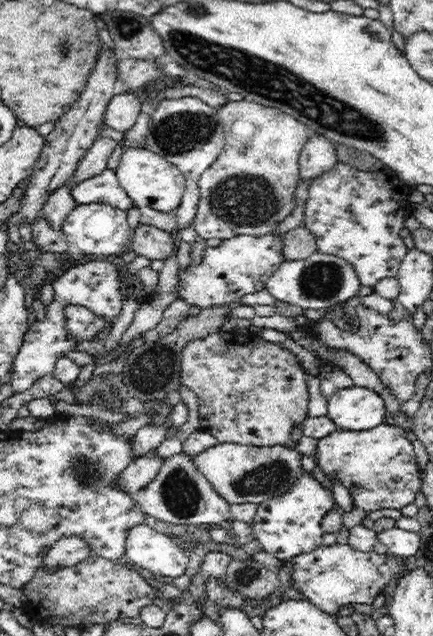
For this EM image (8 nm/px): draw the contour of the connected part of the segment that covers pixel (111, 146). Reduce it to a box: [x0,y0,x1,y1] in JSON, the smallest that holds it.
[69,135,118,184]

